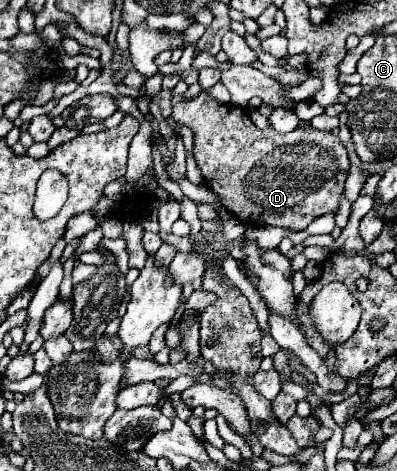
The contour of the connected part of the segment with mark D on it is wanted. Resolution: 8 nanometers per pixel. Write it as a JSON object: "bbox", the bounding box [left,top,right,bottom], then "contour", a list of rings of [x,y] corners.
{"bbox":[172,91,350,231],"contour":[[[208,91],[180,101],[174,105],[172,115],[178,123],[186,125],[194,133],[194,155],[196,163],[202,169],[204,185],[208,185],[222,205],[234,213],[244,223],[254,225],[280,225],[290,227],[292,231],[304,231],[316,217],[338,211],[338,201],[344,191],[344,181],[348,175],[350,159],[342,141],[326,131],[294,129],[290,133],[274,133],[274,129],[260,131],[248,117],[248,111],[242,107],[216,101]]]}

